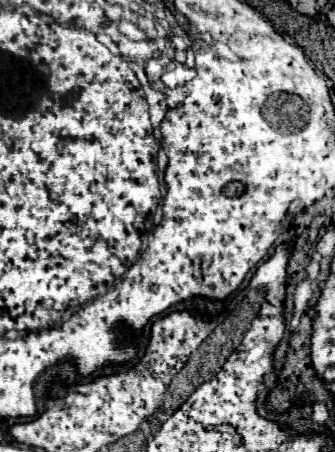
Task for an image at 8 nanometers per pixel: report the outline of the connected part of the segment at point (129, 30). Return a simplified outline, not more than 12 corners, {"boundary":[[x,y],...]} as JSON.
{"boundary":[[118,21],[120,32],[136,41],[147,39],[133,24]]}

